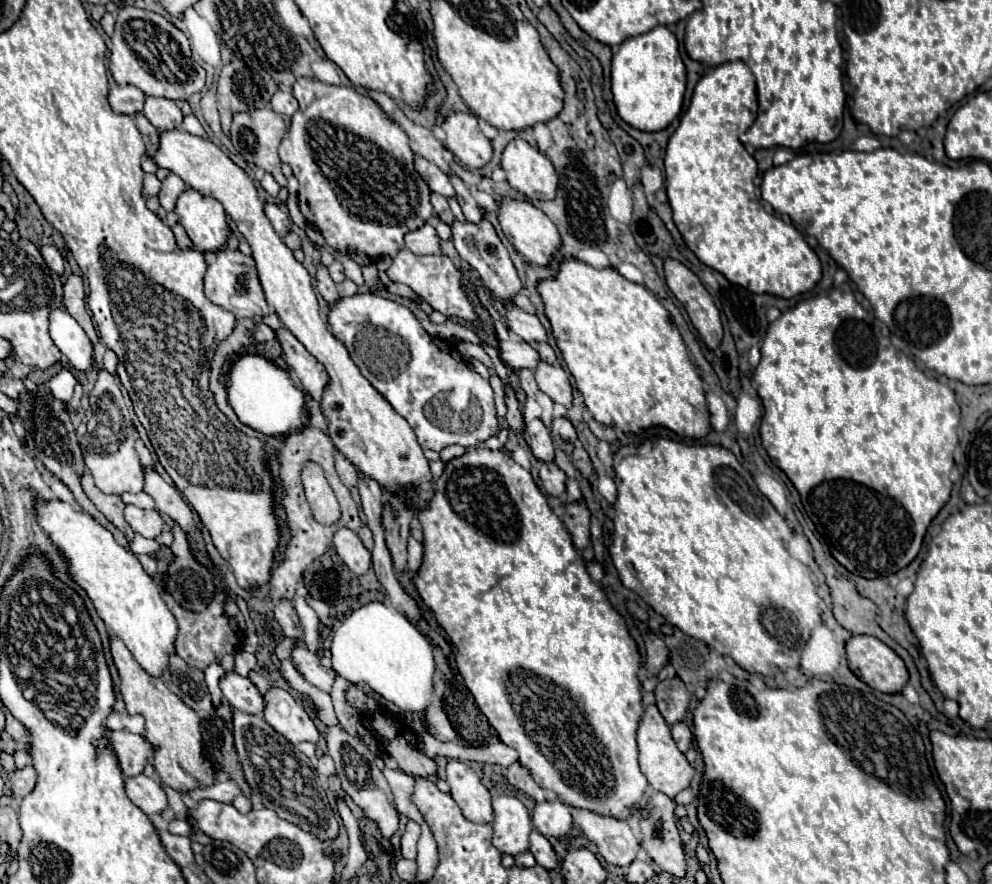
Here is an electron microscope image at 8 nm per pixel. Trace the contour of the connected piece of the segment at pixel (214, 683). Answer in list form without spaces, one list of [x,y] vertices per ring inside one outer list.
[[[213,663],[213,665],[209,665],[209,667],[205,669],[205,683],[207,683],[209,693],[211,693],[211,697],[213,697],[213,707],[219,707],[219,703],[221,703],[221,699],[223,699],[223,693],[221,693],[221,689],[219,689],[219,681],[221,681],[223,677],[225,677],[225,671],[223,671],[223,667],[217,665],[217,663]]]

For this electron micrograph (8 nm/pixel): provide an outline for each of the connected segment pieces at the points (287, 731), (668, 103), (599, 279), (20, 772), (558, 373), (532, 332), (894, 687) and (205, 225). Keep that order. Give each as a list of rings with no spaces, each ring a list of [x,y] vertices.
[[[269,689],[265,693],[265,721],[293,745],[301,741],[317,743],[319,729],[305,713],[305,709],[285,689]]]
[[[657,25],[655,29],[643,35],[625,39],[619,45],[619,51],[613,55],[611,91],[617,105],[617,113],[625,123],[635,129],[665,129],[681,113],[685,83],[687,69],[679,53],[677,37],[665,25]]]
[[[563,261],[559,273],[555,279],[551,281],[541,281],[539,283],[539,293],[545,301],[545,313],[551,321],[551,327],[553,327],[553,337],[559,345],[559,349],[563,351],[563,359],[571,371],[571,375],[575,377],[575,385],[579,389],[579,393],[583,395],[585,399],[585,405],[589,409],[589,413],[605,427],[613,427],[617,431],[623,431],[623,433],[631,433],[631,435],[637,435],[639,431],[643,429],[651,429],[651,427],[665,427],[677,435],[683,435],[687,439],[701,439],[705,435],[711,433],[711,423],[709,423],[709,407],[707,407],[707,399],[705,399],[705,389],[703,389],[703,381],[701,377],[697,375],[695,371],[695,365],[693,361],[689,359],[689,353],[687,353],[687,345],[679,333],[679,329],[675,327],[675,323],[671,321],[671,315],[669,311],[657,301],[657,297],[643,285],[635,285],[631,281],[627,281],[625,277],[621,277],[615,269],[593,269],[591,265],[585,265],[583,261]]]
[[[27,765],[27,767],[23,767],[23,769],[17,769],[17,771],[9,777],[13,795],[17,795],[17,797],[29,795],[29,793],[33,791],[33,787],[35,787],[35,779],[37,779],[37,775],[35,775],[35,769],[33,769],[31,765]]]
[[[541,361],[535,369],[535,379],[539,389],[547,393],[555,403],[563,405],[565,409],[573,405],[573,387],[561,365],[549,365]]]
[[[513,305],[507,313],[503,313],[503,317],[505,317],[509,329],[517,337],[525,339],[527,343],[547,343],[547,339],[549,339],[547,329],[541,325],[537,315],[529,315],[523,309]]]
[[[853,635],[845,649],[851,671],[875,691],[893,695],[907,685],[909,671],[903,659],[877,637]]]
[[[187,189],[179,197],[175,213],[195,247],[211,253],[225,249],[231,231],[225,221],[225,209],[217,199]]]

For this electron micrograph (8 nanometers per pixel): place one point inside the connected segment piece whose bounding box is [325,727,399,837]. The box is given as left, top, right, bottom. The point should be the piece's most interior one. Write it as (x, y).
(360, 777)

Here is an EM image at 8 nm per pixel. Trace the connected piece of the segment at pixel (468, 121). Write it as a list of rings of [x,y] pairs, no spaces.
[[[453,113],[441,125],[447,139],[447,149],[469,169],[487,167],[493,157],[491,141],[479,131],[479,123],[475,115],[469,113]]]

